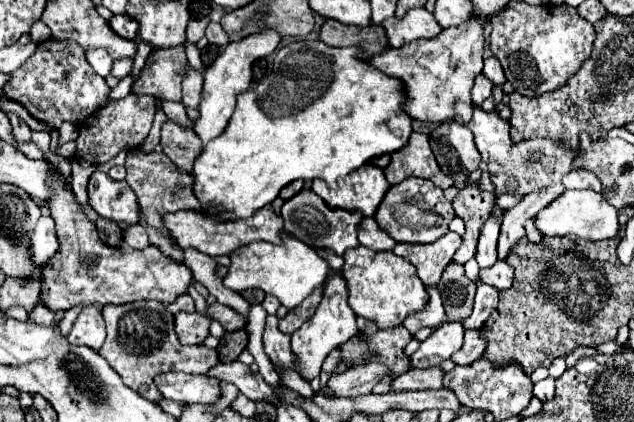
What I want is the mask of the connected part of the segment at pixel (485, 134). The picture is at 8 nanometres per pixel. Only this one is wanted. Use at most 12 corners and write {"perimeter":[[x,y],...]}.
{"perimeter":[[474,107],[466,127],[488,161],[490,143],[512,143],[508,121]]}

